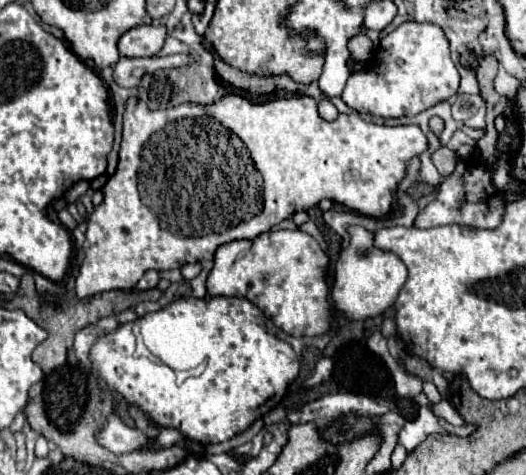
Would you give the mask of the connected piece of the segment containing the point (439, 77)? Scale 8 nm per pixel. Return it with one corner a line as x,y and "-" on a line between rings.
402,23
380,41
374,59
376,63
370,69
350,75
342,93
344,103
358,113
370,113
382,119
414,117
450,99
460,87
460,75
450,59
444,29
432,23

